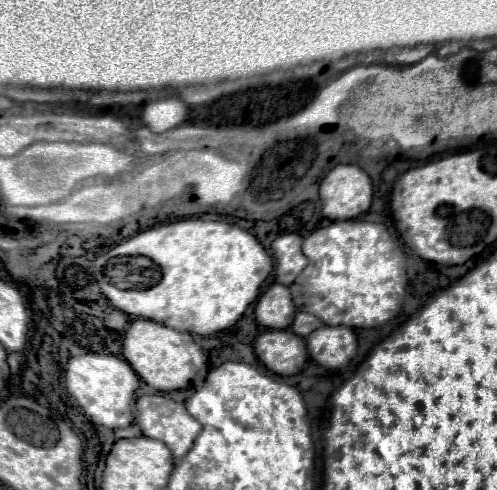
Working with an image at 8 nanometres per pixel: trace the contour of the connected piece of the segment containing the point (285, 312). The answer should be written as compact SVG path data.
M273 284L263 292L255 306L255 318L261 326L281 330L289 328L295 316L295 306L291 302L291 294L287 286Z

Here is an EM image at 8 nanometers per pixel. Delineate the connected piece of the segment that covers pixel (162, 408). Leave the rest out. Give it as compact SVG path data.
M153 394L153 396L141 396L137 400L137 418L135 422L139 424L141 432L147 436L147 438L155 438L155 440L161 440L173 454L173 458L183 458L195 438L199 436L201 432L201 424L185 410L183 404L171 400L171 398L165 398L165 396L159 396L159 394Z

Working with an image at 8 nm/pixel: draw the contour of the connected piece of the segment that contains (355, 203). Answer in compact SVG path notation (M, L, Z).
M339 164L327 172L327 176L321 180L319 186L319 198L321 198L321 214L329 220L351 220L361 214L365 214L373 200L373 184L371 178L355 164Z

